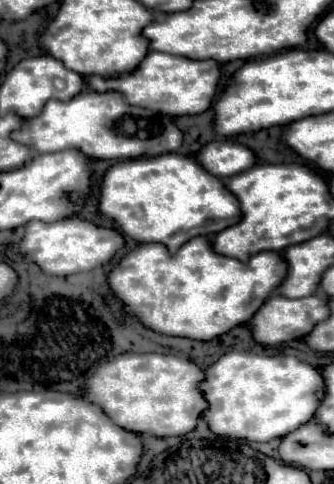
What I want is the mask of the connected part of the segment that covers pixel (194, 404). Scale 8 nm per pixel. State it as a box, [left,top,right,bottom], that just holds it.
[81,353,207,437]

